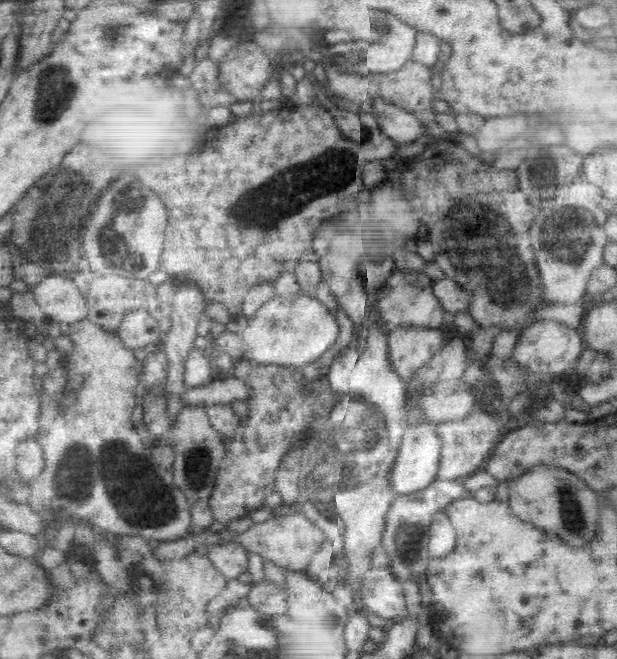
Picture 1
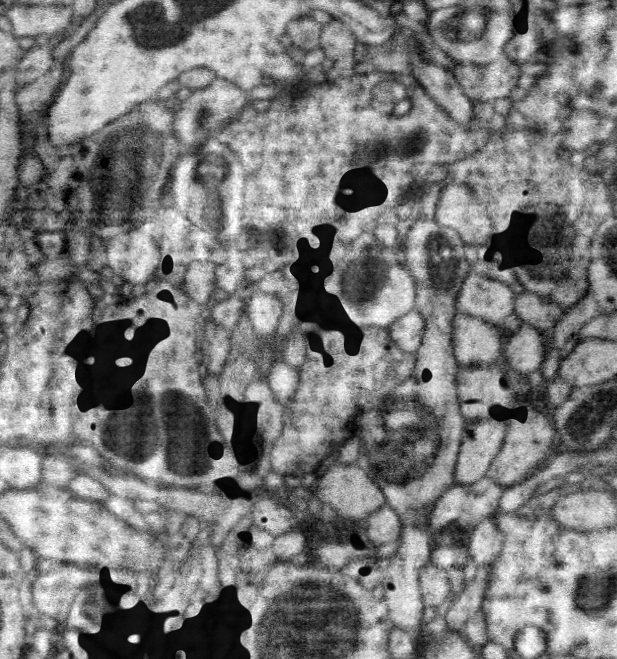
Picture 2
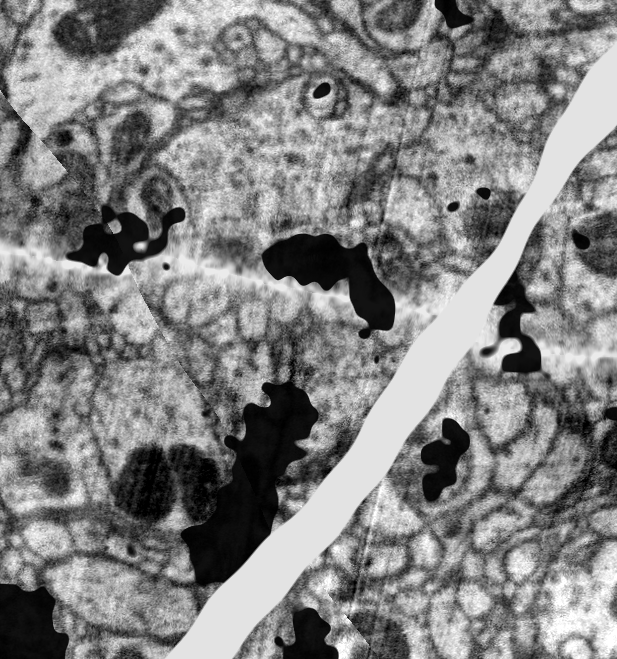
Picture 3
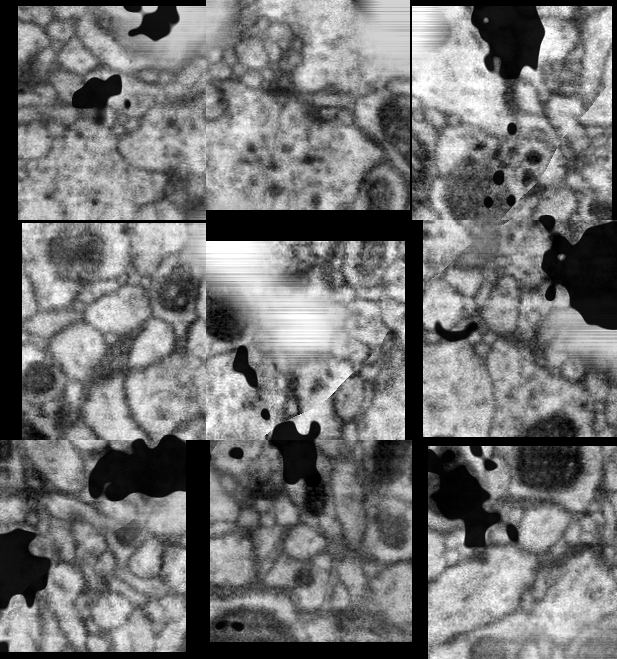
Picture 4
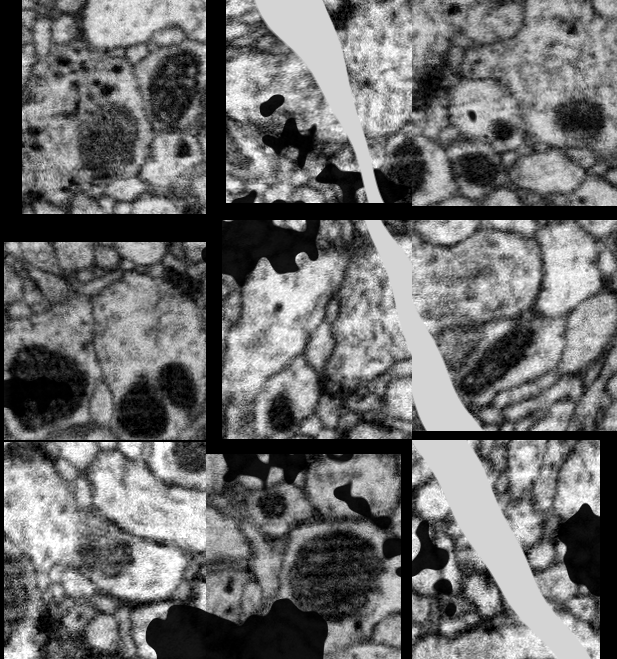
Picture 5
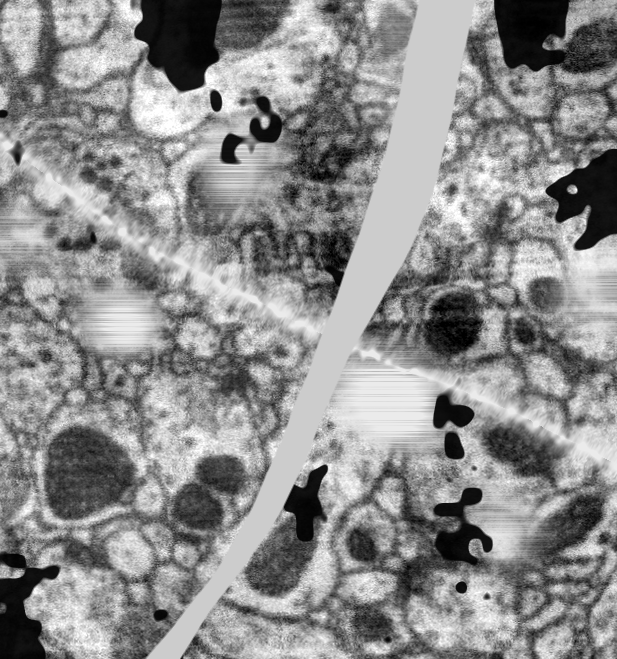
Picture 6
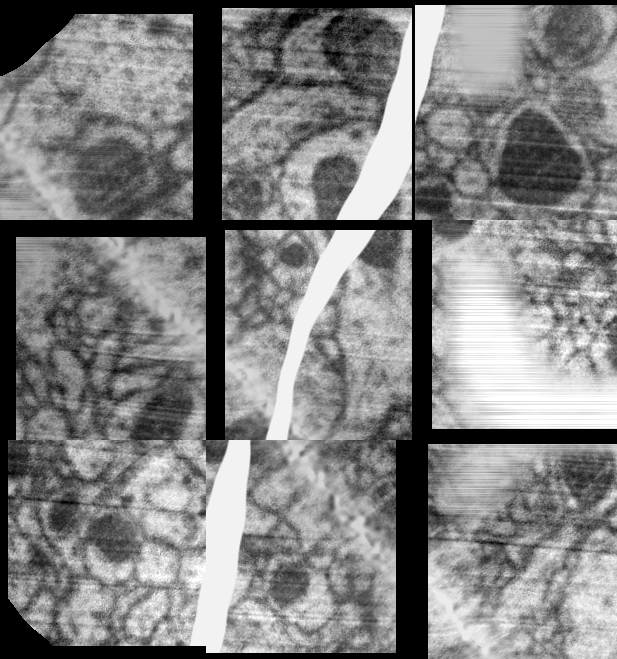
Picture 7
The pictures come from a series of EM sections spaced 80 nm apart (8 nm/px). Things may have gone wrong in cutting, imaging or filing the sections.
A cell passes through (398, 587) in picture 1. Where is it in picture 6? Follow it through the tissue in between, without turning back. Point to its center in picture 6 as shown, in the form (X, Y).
(558, 642)

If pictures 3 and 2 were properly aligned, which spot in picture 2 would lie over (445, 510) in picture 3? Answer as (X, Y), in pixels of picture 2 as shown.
(411, 483)

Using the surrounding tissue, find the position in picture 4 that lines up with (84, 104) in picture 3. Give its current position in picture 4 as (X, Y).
(436, 110)

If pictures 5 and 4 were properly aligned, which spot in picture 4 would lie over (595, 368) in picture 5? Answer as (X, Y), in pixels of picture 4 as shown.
(47, 488)

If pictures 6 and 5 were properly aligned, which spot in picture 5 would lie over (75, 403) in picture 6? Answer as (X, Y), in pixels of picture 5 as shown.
(24, 317)

